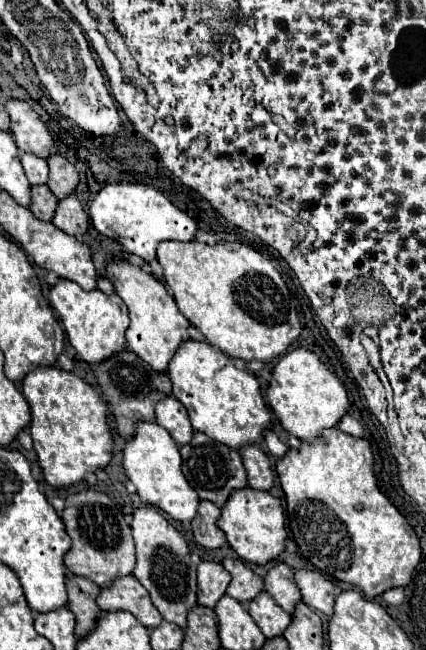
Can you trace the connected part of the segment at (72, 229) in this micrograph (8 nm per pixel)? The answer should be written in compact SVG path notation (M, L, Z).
M75 193L59 199L59 205L55 209L55 217L53 217L53 223L65 231L67 235L73 235L73 237L81 237L87 227L89 227L89 217L85 213L85 209L81 207L81 203L77 201Z

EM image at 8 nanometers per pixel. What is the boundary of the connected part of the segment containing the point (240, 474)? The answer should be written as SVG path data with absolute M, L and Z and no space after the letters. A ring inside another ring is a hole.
M195 433L193 441L187 445L181 445L181 457L183 457L183 473L185 479L191 483L191 487L197 491L201 499L213 501L215 505L223 505L231 491L247 487L247 473L241 463L241 455L237 449L231 449L219 441L209 439L203 433Z

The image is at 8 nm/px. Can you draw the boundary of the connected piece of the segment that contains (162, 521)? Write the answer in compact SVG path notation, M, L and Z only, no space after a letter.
M137 507L133 511L133 541L137 549L137 563L133 569L133 575L141 585L149 591L151 603L157 607L161 617L165 621L171 621L175 625L185 627L185 613L191 609L191 605L197 605L195 593L197 593L197 577L195 569L197 565L189 559L189 547L181 533L169 525L169 521L153 507Z

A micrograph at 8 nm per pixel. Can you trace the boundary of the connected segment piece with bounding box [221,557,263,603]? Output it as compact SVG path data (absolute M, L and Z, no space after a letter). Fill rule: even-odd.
M223 559L221 563L231 573L231 583L227 587L227 595L237 601L249 601L259 591L263 591L263 579L255 575L243 561L239 559Z

